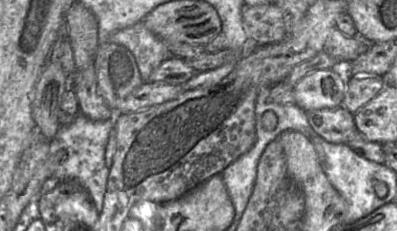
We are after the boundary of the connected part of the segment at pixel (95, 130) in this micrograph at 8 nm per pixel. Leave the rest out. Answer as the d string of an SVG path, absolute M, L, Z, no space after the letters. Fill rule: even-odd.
M78 112L70 124L59 127L55 137L50 141L50 154L64 152L50 178L58 181L71 180L80 184L88 192L98 213L102 211L104 203L109 174L105 152L113 127L114 116L103 121L94 121Z

